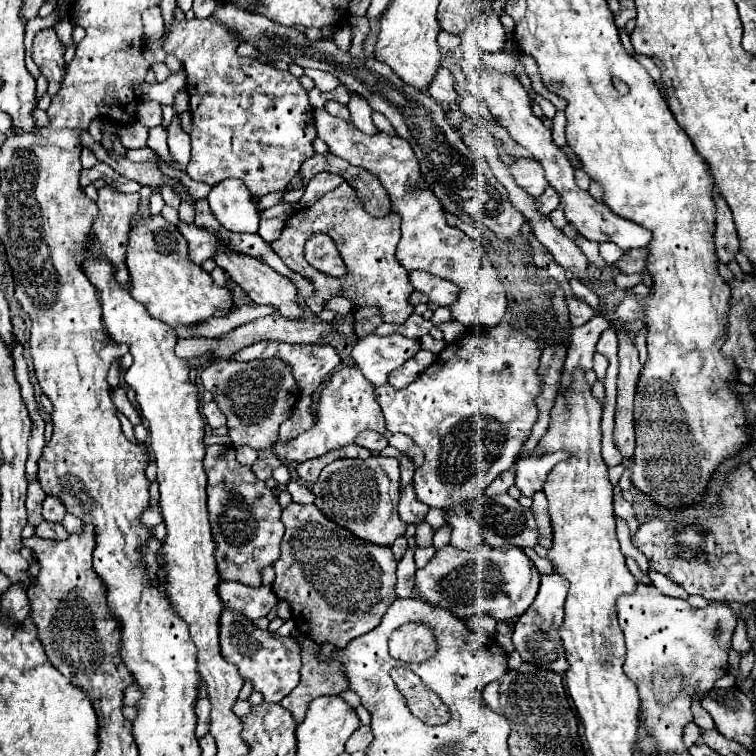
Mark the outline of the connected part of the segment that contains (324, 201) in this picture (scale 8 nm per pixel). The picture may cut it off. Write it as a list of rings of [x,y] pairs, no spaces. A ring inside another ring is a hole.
[[[344,181],[336,189],[320,197],[314,205],[296,209],[286,221],[280,239],[272,243],[272,249],[284,259],[284,263],[292,271],[314,281],[316,295],[306,299],[306,305],[314,315],[318,315],[324,309],[324,303],[336,291],[344,289],[346,297],[354,303],[354,307],[374,305],[380,309],[380,315],[386,323],[404,323],[412,315],[412,305],[408,303],[408,297],[414,289],[408,281],[408,271],[404,271],[404,267],[396,259],[398,241],[400,241],[400,217],[392,211],[386,213],[384,217],[370,215],[364,209],[356,191]],[[316,231],[324,231],[336,241],[336,247],[340,249],[340,255],[348,265],[348,275],[342,279],[342,283],[334,283],[332,277],[324,277],[304,261],[304,249],[302,249],[304,241],[308,239],[308,235]]]

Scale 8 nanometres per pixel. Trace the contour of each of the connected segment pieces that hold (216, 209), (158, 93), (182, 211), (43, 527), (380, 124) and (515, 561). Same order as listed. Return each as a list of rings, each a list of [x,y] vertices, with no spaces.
[[[224,179],[206,197],[212,215],[228,229],[238,233],[258,231],[258,213],[248,187],[236,179]]]
[[[184,71],[171,73],[163,82],[152,84],[148,88],[148,99],[157,101],[160,104],[172,106],[175,94],[185,87],[186,75]]]
[[[182,200],[182,203],[178,209],[178,216],[181,221],[187,224],[194,223],[195,210],[190,202]]]
[[[42,521],[40,525],[36,525],[36,535],[42,539],[66,539],[68,537],[68,533],[64,531],[60,523],[50,523],[50,521]]]
[[[374,111],[374,113],[372,114],[372,121],[375,127],[380,131],[389,133],[389,135],[397,135],[395,129],[382,114]]]
[[[450,543],[434,553],[426,567],[416,571],[416,593],[432,607],[444,607],[460,619],[486,613],[496,621],[512,621],[520,617],[534,601],[540,585],[540,573],[522,549],[512,545],[492,547],[478,545],[474,549],[454,549]]]

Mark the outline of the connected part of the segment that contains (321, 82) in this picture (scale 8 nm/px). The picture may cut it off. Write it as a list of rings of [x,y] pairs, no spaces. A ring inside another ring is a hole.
[[[305,68],[304,72],[315,82],[315,87],[323,92],[330,92],[340,85],[338,78],[328,72],[310,68]]]

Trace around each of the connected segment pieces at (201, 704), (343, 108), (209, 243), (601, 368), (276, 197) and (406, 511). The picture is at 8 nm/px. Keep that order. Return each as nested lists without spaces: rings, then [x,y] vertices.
[[[198,697],[194,711],[198,715],[198,725],[196,725],[196,737],[202,737],[210,729],[210,701],[208,697]]]
[[[329,101],[325,104],[325,109],[332,115],[342,119],[350,120],[350,113],[346,105],[336,101]]]
[[[178,223],[178,229],[184,235],[184,239],[188,241],[188,257],[196,265],[202,265],[206,259],[210,259],[216,253],[212,233],[204,231],[196,225],[184,225],[184,223]]]
[[[598,352],[594,354],[593,370],[595,371],[598,380],[604,381],[608,365],[609,361],[604,355]]]
[[[272,191],[272,193],[268,193],[268,195],[264,195],[262,199],[260,199],[260,209],[268,209],[268,207],[272,207],[272,205],[276,205],[276,203],[280,203],[282,201],[282,197],[286,195],[285,191]]]
[[[414,483],[406,485],[402,491],[400,491],[400,503],[398,503],[398,513],[402,517],[404,523],[420,523],[426,513],[428,513],[428,505],[420,503],[418,497],[416,497],[416,491],[414,491]]]

